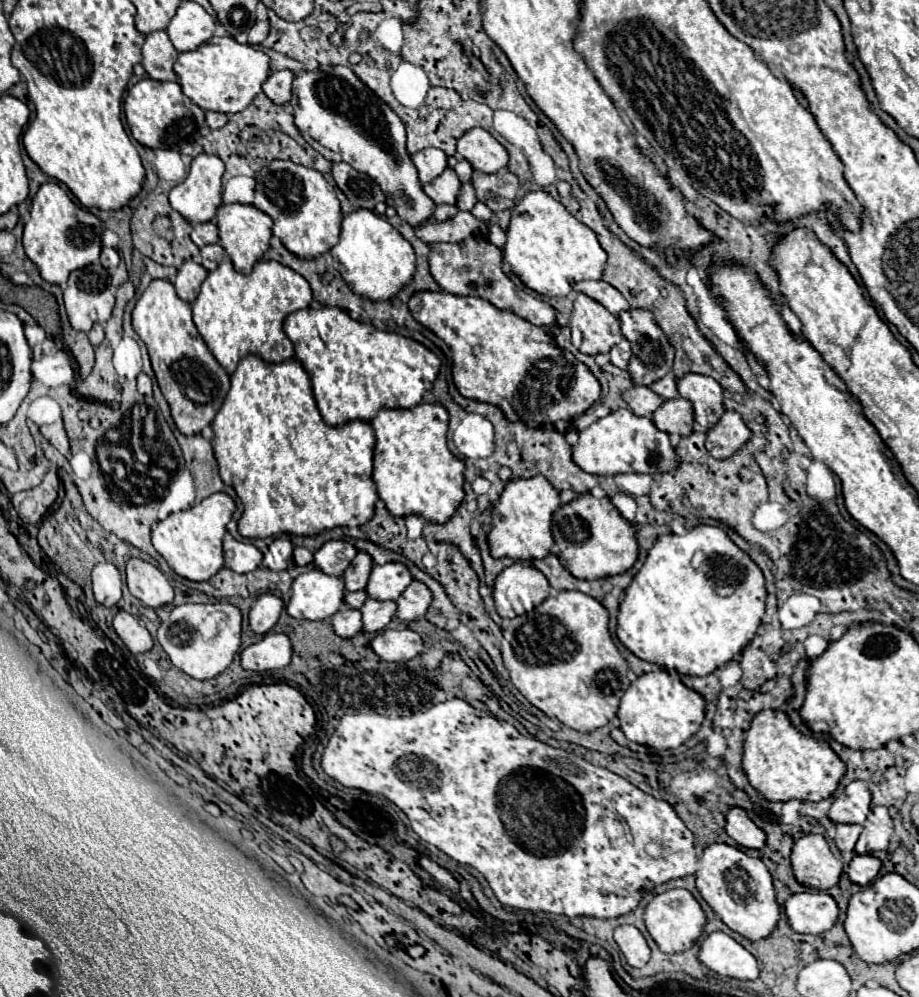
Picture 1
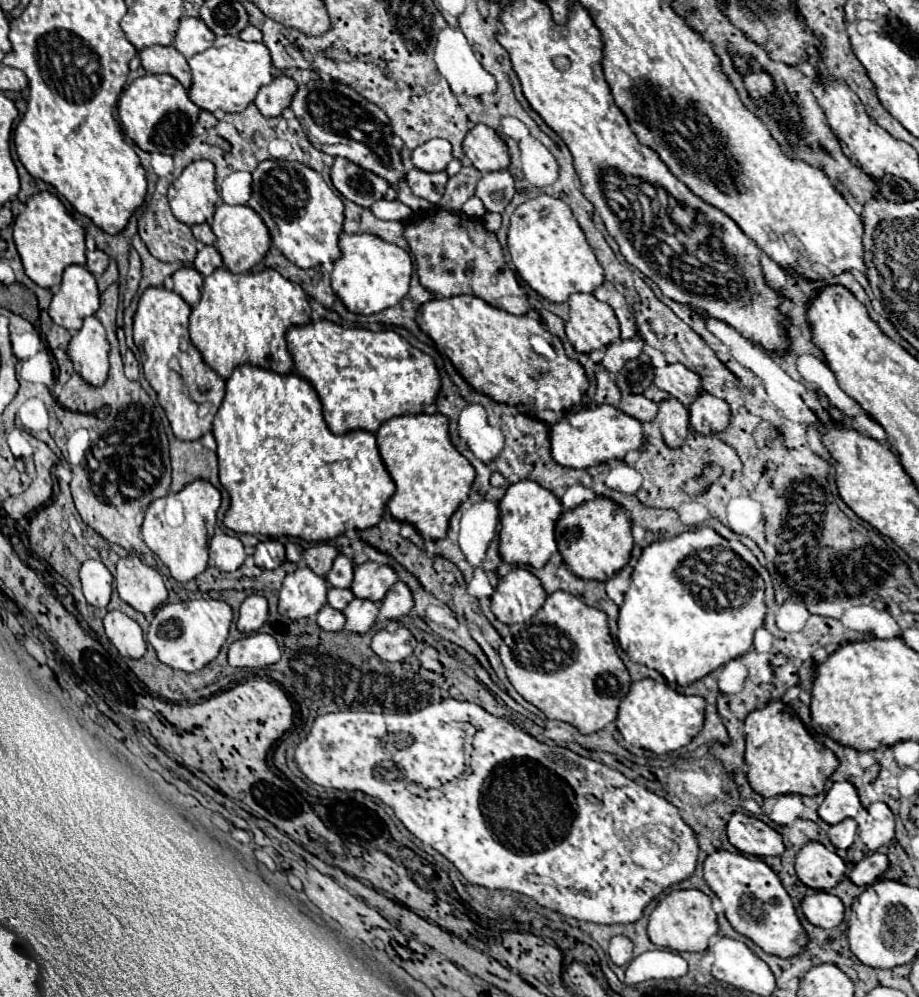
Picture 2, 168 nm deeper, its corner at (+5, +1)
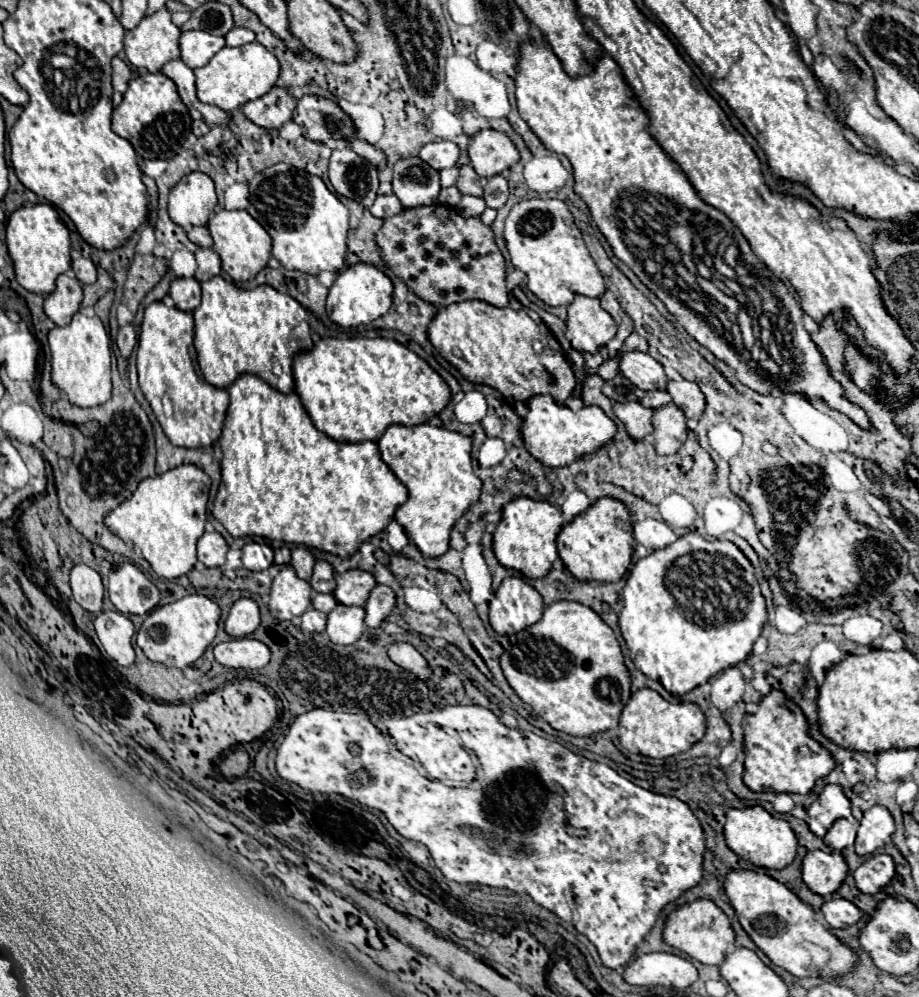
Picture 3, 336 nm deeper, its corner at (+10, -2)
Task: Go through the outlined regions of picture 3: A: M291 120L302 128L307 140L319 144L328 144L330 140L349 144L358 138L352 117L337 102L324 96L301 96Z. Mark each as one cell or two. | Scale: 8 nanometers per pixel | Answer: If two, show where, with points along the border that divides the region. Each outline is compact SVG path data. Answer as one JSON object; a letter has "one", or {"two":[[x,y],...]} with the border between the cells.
{"A":"one"}

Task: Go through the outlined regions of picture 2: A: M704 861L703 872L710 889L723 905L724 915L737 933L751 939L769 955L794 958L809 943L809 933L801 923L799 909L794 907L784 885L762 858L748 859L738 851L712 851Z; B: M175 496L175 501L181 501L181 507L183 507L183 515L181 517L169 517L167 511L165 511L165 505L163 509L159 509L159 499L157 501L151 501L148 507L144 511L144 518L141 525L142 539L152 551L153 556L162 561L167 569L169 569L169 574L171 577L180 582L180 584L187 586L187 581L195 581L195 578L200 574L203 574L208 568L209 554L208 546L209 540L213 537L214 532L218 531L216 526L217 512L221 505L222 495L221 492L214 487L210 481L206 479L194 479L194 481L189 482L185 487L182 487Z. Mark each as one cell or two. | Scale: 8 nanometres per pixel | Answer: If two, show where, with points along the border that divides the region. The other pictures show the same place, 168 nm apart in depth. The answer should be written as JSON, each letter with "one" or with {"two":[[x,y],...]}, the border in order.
{"A":"one","B":"one"}

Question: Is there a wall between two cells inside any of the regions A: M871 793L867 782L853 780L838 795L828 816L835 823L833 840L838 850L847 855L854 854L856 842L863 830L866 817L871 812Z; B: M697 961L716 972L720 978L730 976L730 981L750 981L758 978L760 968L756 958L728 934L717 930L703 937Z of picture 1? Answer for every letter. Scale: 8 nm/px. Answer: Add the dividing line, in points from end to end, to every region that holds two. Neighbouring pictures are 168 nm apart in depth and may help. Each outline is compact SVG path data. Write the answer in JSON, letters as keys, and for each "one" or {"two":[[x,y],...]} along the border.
{"A":{"two":[[835,823],[860,823],[862,825]]},"B":"one"}

